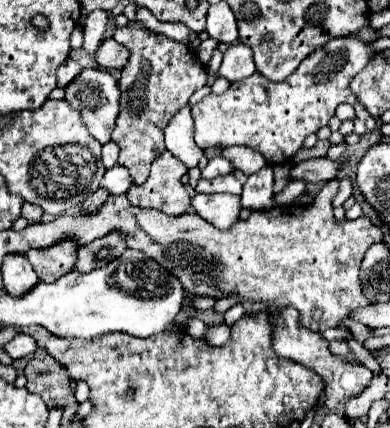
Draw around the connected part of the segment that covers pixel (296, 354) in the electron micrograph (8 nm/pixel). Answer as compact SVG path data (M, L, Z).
M277 308L273 314L277 318L277 326L275 326L275 334L273 334L273 348L275 348L275 352L281 358L291 358L291 360L295 360L299 364L305 364L307 368L311 368L311 370L315 370L317 374L323 376L323 380L325 380L323 404L329 410L335 410L345 400L349 400L351 396L359 394L361 390L365 390L369 386L369 382L373 378L373 372L369 368L365 368L363 364L355 364L355 362L349 362L345 358L341 360L341 356L335 356L329 350L329 342L321 334L301 326L299 312L295 308Z

